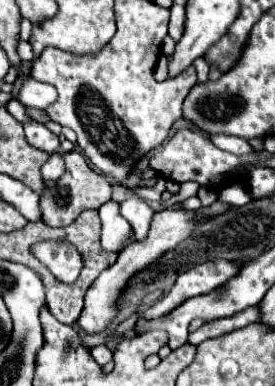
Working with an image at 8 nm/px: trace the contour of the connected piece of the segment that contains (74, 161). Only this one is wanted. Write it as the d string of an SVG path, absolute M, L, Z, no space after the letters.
M76 150L64 152L64 162L66 162L66 172L62 174L62 178L40 196L40 208L42 208L42 216L44 216L42 220L46 224L58 226L58 228L64 228L70 222L74 222L82 210L86 210L86 208L98 210L104 202L108 202L112 198L110 182L104 176L96 174L86 164L86 158L80 152L76 152Z

